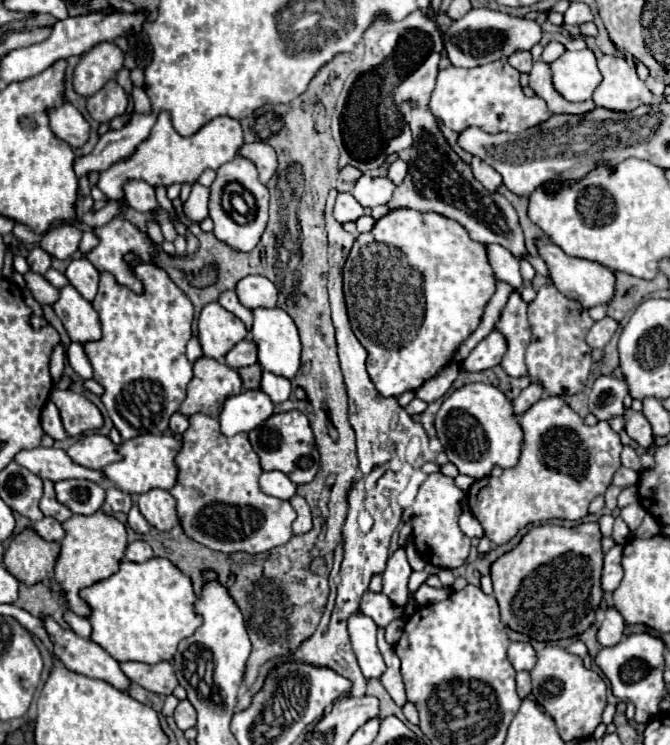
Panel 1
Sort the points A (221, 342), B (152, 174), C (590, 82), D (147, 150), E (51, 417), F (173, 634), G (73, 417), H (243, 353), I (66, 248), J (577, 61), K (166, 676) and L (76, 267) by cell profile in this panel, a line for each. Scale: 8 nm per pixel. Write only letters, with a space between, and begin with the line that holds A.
A
B D
C J
E
F
G
H
I
K
L

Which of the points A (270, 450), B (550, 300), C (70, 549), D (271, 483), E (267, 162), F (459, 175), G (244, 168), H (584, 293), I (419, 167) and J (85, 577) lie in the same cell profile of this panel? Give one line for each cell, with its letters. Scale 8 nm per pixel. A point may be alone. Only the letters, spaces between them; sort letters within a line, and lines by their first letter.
A
B
C J
D
E
F I
G
H

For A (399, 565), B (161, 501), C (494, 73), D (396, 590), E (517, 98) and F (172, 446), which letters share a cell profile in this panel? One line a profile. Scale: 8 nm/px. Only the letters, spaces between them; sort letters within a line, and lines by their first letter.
A D
B
C E
F

